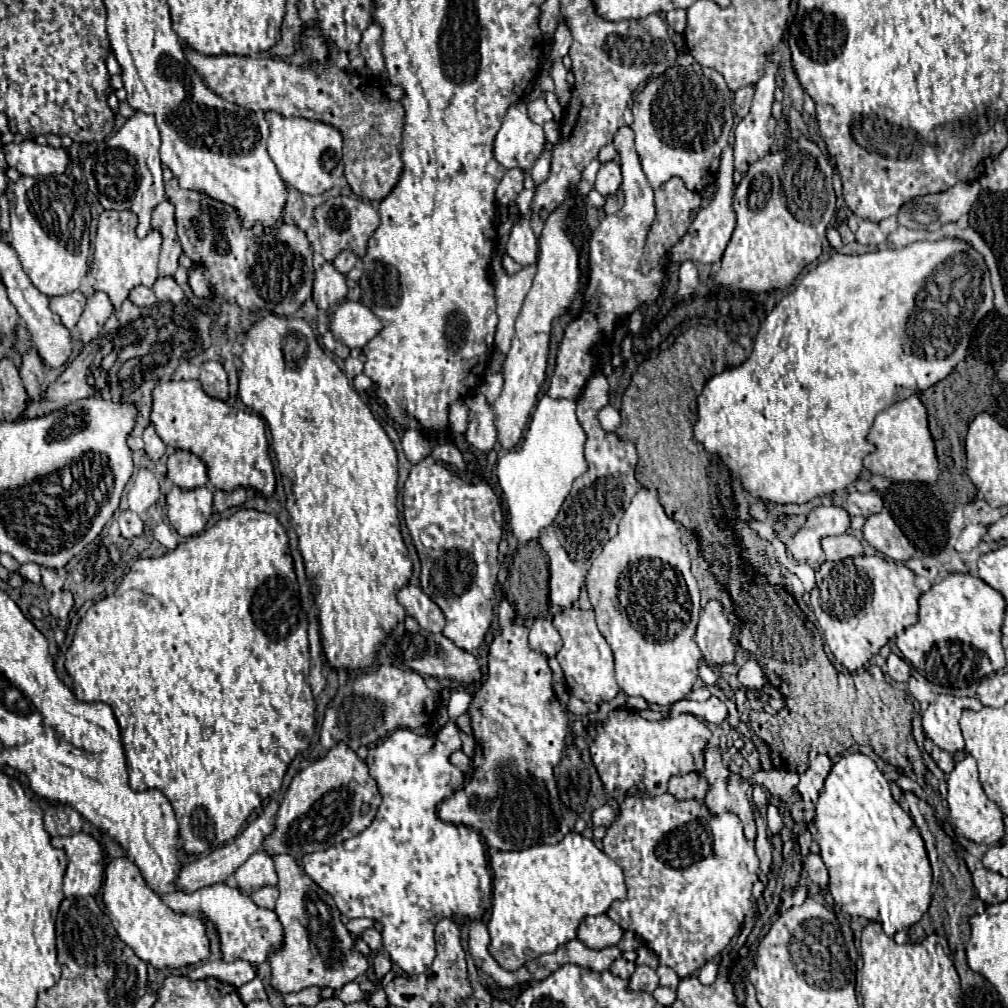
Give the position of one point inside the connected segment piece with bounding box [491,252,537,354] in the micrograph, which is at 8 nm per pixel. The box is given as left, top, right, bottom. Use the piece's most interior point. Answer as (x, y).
(510, 289)

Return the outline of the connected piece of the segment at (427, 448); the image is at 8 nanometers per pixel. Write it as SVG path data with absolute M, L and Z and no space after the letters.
M405 430L403 434L403 452L411 464L427 458L431 454L431 444L419 430Z

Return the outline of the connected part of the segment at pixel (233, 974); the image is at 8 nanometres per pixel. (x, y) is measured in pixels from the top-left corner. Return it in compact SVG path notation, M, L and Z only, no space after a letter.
M235 960L235 962L205 962L197 968L193 968L187 974L189 980L203 980L203 978L215 978L215 980L223 980L225 984L231 984L235 988L251 982L255 978L255 968L251 962L247 960Z

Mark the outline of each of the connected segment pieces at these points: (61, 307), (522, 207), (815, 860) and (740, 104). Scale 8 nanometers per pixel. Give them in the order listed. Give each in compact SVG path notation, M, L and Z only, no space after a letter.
M73 292L73 294L67 294L67 296L51 298L49 304L51 304L51 310L55 314L59 314L61 322L71 330L77 324L79 316L83 314L83 308L87 304L87 298L81 292Z
M531 188L531 190L523 190L519 196L517 196L517 212L519 214L531 214L531 210L529 210L529 204L531 204L531 200L533 200L533 194L535 194L535 188Z
M811 852L811 854L805 858L803 868L807 870L811 882L819 884L821 888L827 886L827 882L829 882L829 874L827 874L827 868L825 868L825 864L823 864L823 860L821 860L819 854L813 854L813 852Z
M745 86L745 88L739 88L739 90L735 92L733 104L735 104L735 112L737 112L741 118L747 116L747 112L749 112L749 108L751 108L751 100L753 100L753 86Z

